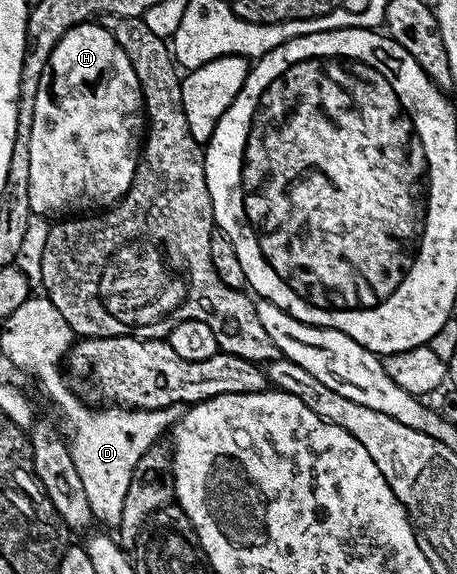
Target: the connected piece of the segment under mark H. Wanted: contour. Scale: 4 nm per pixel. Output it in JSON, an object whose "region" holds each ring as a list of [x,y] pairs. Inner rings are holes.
{"region":[[[97,21],[81,23],[72,29],[68,29],[68,33],[64,33],[64,37],[60,37],[56,49],[52,49],[50,66],[47,67],[44,82],[40,85],[40,93],[36,93],[36,113],[32,117],[32,133],[28,145],[28,201],[30,202],[31,212],[43,217],[51,217],[50,215],[56,215],[54,217],[74,217],[79,213],[98,213],[103,209],[113,207],[115,203],[119,203],[128,193],[138,168],[140,136],[144,131],[144,119],[139,114],[142,110],[141,83],[137,80],[136,72],[128,59],[127,53],[124,53],[124,49],[117,44],[113,33],[106,28],[102,28]]]}

